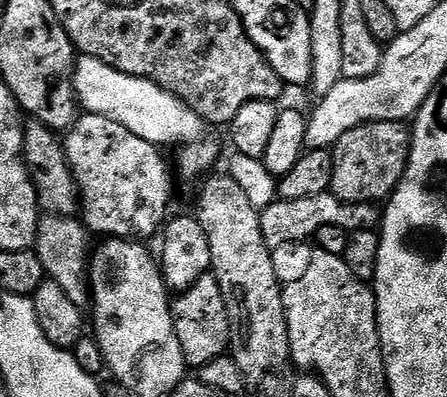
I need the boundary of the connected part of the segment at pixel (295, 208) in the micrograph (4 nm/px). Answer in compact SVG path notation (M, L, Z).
M331 192L308 196L306 200L275 200L260 210L262 236L269 248L295 242L308 242L315 239L316 233L326 225L333 225L349 232L353 230L376 230L382 222L382 210L379 205L350 204L338 200Z

